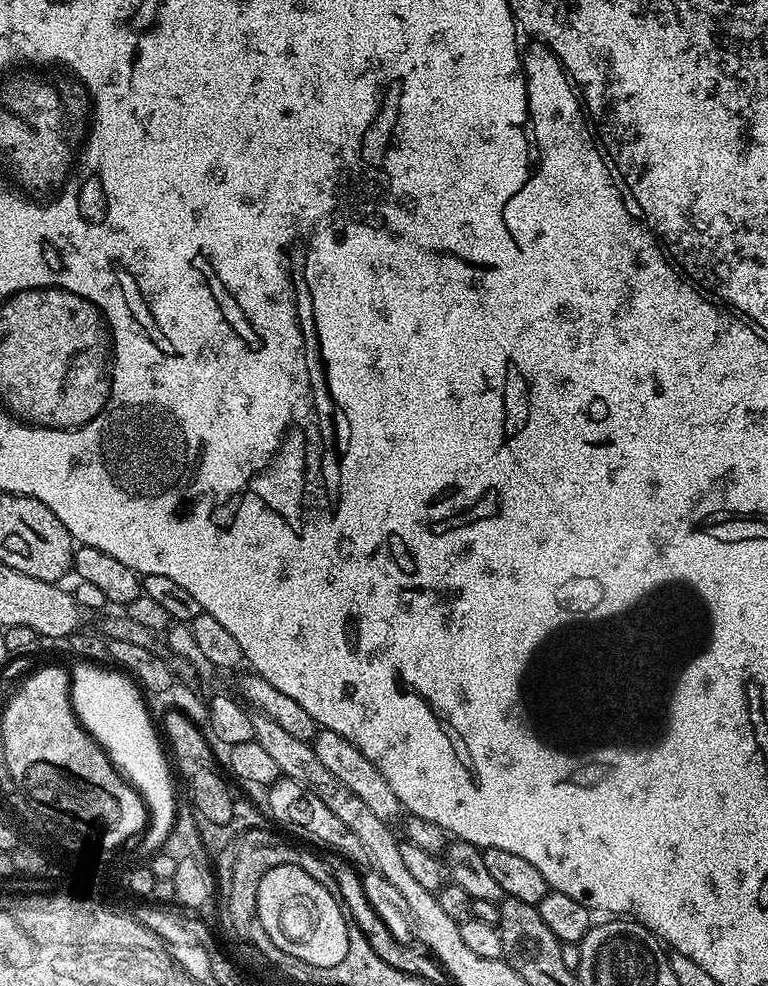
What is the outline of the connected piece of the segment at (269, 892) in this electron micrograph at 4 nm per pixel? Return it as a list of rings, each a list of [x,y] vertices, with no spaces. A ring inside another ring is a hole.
[[[294,865],[274,866],[274,870],[266,870],[266,874],[262,874],[262,882],[258,882],[258,918],[262,922],[265,936],[270,938],[274,946],[278,946],[278,950],[293,955],[312,967],[338,966],[338,962],[342,962],[348,953],[350,921],[341,901],[329,885],[328,888],[324,882]]]

